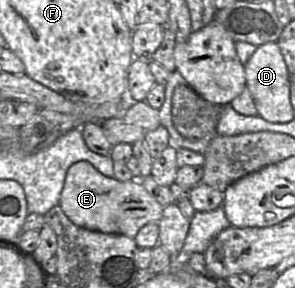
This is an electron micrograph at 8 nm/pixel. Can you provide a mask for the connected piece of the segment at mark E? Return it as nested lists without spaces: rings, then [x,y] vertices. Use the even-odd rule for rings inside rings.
[[[78,161],[67,170],[58,205],[79,227],[131,238],[134,238],[144,225],[158,222],[163,212],[163,206],[138,180],[119,181],[114,177],[107,177],[86,161]]]

